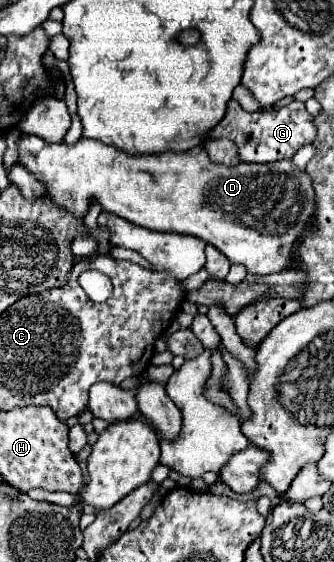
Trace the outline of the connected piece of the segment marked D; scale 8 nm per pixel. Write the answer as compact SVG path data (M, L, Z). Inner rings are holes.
M20 135L18 161L44 185L44 195L66 213L84 219L92 199L102 205L102 211L114 213L134 225L152 231L170 231L204 239L222 251L230 263L244 265L250 275L270 275L292 265L294 245L300 241L304 229L312 223L314 215L314 191L308 175L296 171L292 161L276 163L238 163L234 167L218 165L208 159L208 153L198 145L182 153L160 155L128 155L112 145L96 139L78 139L74 145L66 141L48 143L36 135Z

